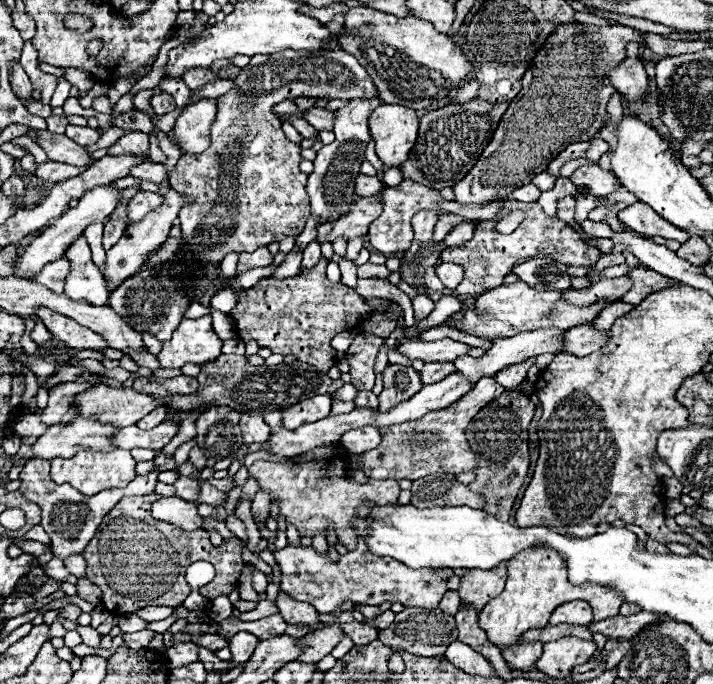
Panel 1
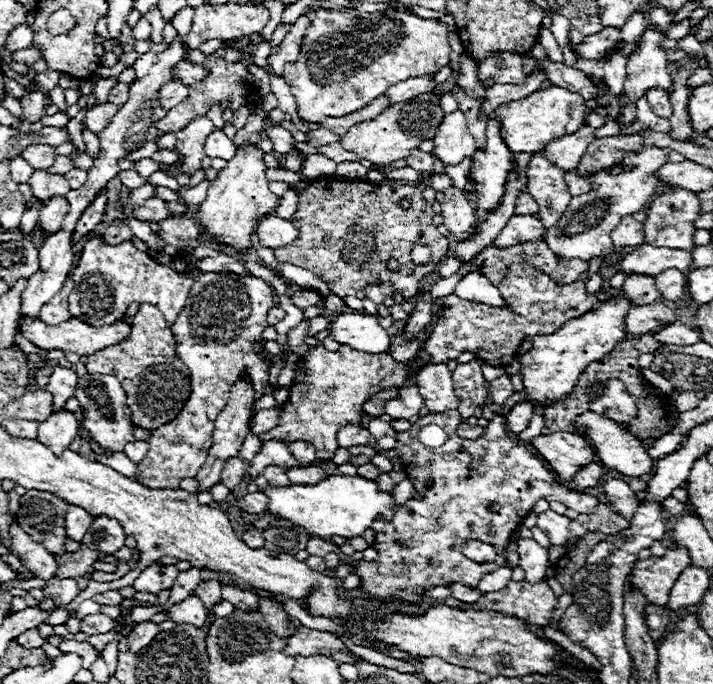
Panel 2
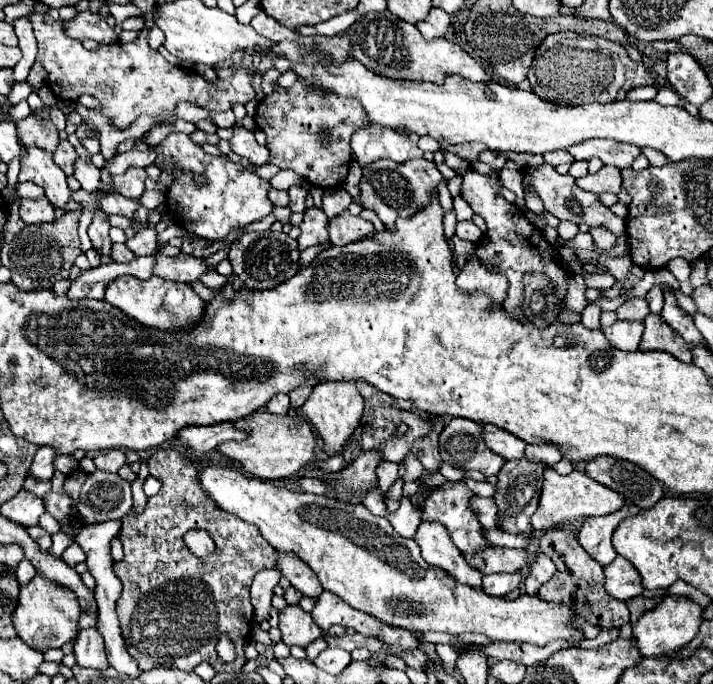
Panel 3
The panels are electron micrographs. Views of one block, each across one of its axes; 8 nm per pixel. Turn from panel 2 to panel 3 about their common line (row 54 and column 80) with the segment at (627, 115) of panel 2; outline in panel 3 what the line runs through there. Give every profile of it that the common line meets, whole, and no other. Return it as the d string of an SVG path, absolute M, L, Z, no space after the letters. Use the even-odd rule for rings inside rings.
M96 628L76 632L74 658L76 658L76 664L84 668L106 668L108 666L104 640Z

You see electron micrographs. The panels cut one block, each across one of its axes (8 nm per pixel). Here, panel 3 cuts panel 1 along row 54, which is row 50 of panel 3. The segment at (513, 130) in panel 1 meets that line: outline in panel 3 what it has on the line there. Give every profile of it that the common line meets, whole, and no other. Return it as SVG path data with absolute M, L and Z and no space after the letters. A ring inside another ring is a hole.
M558 32L542 40L536 48L536 56L530 64L528 76L532 92L542 100L554 104L578 106L586 102L616 102L624 100L632 88L654 84L656 78L650 74L644 62L632 62L626 48L606 38L584 36L576 32Z

